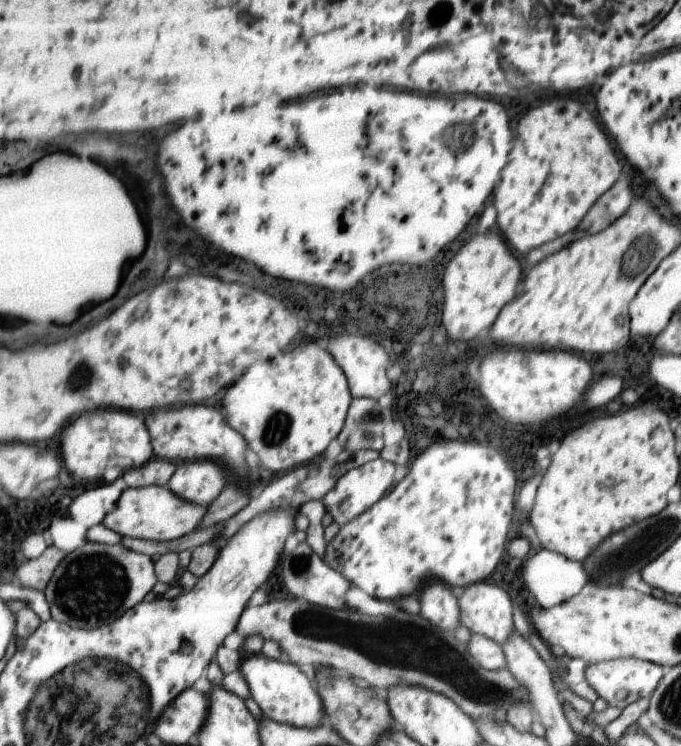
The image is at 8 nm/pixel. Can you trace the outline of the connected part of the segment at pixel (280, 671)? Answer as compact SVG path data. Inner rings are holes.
M244 653L241 672L251 687L251 696L264 715L271 720L291 726L317 728L321 718L325 719L321 698L307 680L307 676L294 664L285 664L278 659L266 658L262 654Z

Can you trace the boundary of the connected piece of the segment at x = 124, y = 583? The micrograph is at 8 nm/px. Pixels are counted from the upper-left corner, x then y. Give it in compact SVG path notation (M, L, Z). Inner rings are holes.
M87 541L87 546L71 552L61 562L61 570L56 570L45 592L49 601L52 618L60 623L70 624L73 628L89 629L107 626L121 618L133 606L147 598L147 594L157 584L156 563L150 555L141 554L122 544L101 544Z

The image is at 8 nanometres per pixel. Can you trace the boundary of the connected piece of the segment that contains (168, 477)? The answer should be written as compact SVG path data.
M154 458L139 468L129 470L125 474L128 488L143 488L145 486L165 486L172 480L177 472L178 465L169 459Z

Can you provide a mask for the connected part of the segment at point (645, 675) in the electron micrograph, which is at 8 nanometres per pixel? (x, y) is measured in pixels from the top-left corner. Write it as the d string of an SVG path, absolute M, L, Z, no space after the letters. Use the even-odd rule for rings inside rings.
M618 658L588 664L584 674L587 684L597 693L598 700L603 700L608 706L621 710L632 702L639 701L640 698L649 697L660 684L664 670L662 666L636 658Z

